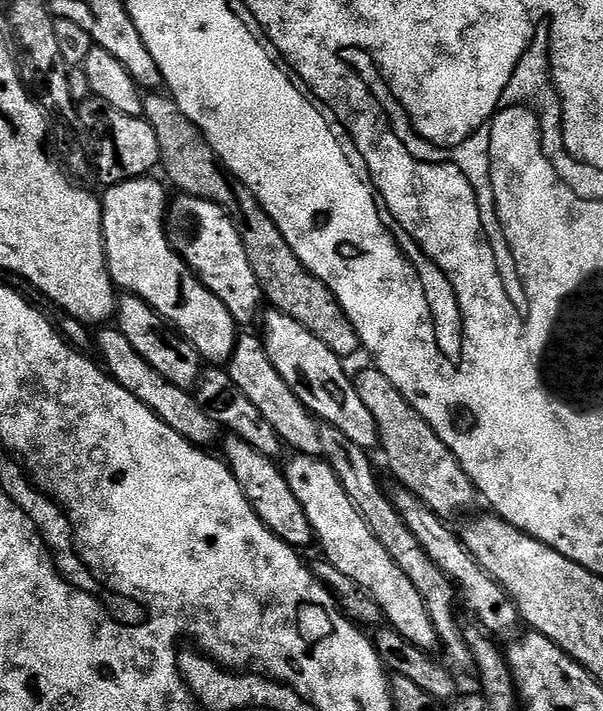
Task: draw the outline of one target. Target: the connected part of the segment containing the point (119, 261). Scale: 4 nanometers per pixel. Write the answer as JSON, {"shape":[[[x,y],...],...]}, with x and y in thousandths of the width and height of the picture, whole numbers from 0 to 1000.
{"shape":[[[259,250],[187,259],[174,269],[179,271],[169,276],[172,357],[179,361],[179,387],[201,412],[240,422],[270,450],[289,459],[297,471],[325,488],[333,508],[352,515],[376,513],[395,477],[391,449],[367,422],[348,414],[318,376],[285,350],[275,325],[280,266],[252,252]]]}

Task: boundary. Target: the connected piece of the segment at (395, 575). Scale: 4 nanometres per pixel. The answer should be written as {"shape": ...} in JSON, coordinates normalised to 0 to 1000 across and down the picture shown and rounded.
{"shape":[[[496,639],[483,644],[486,647],[469,654],[468,662],[481,689],[488,689],[488,700],[494,700],[501,717],[507,717],[522,764],[531,764],[537,775],[532,776],[536,786],[561,796],[567,807],[580,807],[594,824],[610,831],[617,845],[629,852],[635,871],[653,887],[667,892],[667,897],[687,903],[695,911],[721,913],[726,906],[721,886],[693,831],[627,762],[600,723],[594,723],[587,706],[574,700],[574,689],[567,689],[567,678],[561,678],[554,661],[547,661],[536,644]]]}

